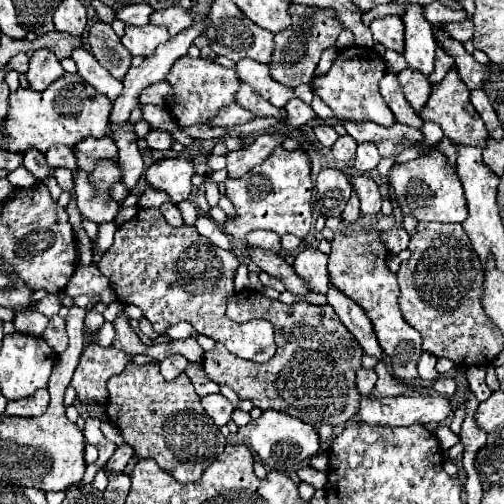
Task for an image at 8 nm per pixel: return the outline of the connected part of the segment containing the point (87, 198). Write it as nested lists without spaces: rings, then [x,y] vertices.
[[[77,170],[75,172],[75,198],[77,208],[83,216],[93,220],[95,224],[111,222],[117,216],[119,204],[111,198],[107,190],[95,190],[91,184],[91,174]]]

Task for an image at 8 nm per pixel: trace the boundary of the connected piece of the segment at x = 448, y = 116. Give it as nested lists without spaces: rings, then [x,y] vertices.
[[[455,68],[443,78],[441,84],[433,86],[433,92],[431,92],[427,104],[417,114],[421,116],[423,122],[439,124],[443,134],[451,142],[455,142],[457,146],[479,146],[479,148],[487,146],[487,130],[483,126],[483,120],[473,110],[473,106],[469,102],[469,90],[467,90],[467,86],[463,86],[463,82],[459,82],[459,76],[455,74]]]

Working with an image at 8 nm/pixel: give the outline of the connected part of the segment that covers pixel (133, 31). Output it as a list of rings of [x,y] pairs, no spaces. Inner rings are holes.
[[[147,24],[141,28],[127,26],[125,34],[121,36],[121,42],[133,56],[149,56],[155,52],[159,44],[167,42],[167,38],[169,38],[167,28]]]

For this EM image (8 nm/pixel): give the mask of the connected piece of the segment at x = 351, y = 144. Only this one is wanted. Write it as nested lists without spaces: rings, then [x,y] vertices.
[[[345,134],[345,136],[339,136],[339,140],[333,144],[331,154],[333,154],[337,160],[353,160],[355,150],[357,150],[355,138],[351,138],[349,134]]]

